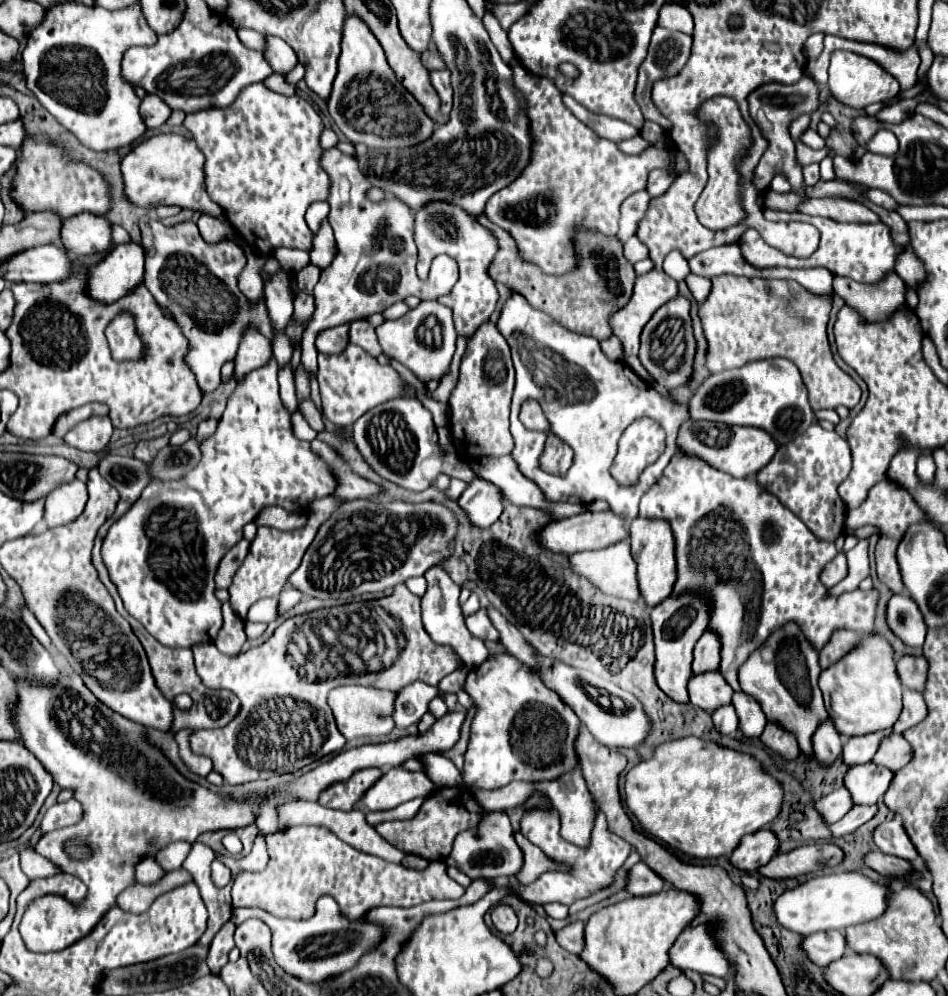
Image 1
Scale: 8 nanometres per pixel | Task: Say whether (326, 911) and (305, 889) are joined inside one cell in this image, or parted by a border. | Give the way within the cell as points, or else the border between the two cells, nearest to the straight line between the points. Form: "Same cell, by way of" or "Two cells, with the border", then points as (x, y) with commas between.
Two cells, with the border (234, 909), (257, 908), (278, 918), (307, 920), (315, 915), (317, 901), (321, 897), (331, 896), (340, 907), (341, 913), (349, 921), (364, 918)

